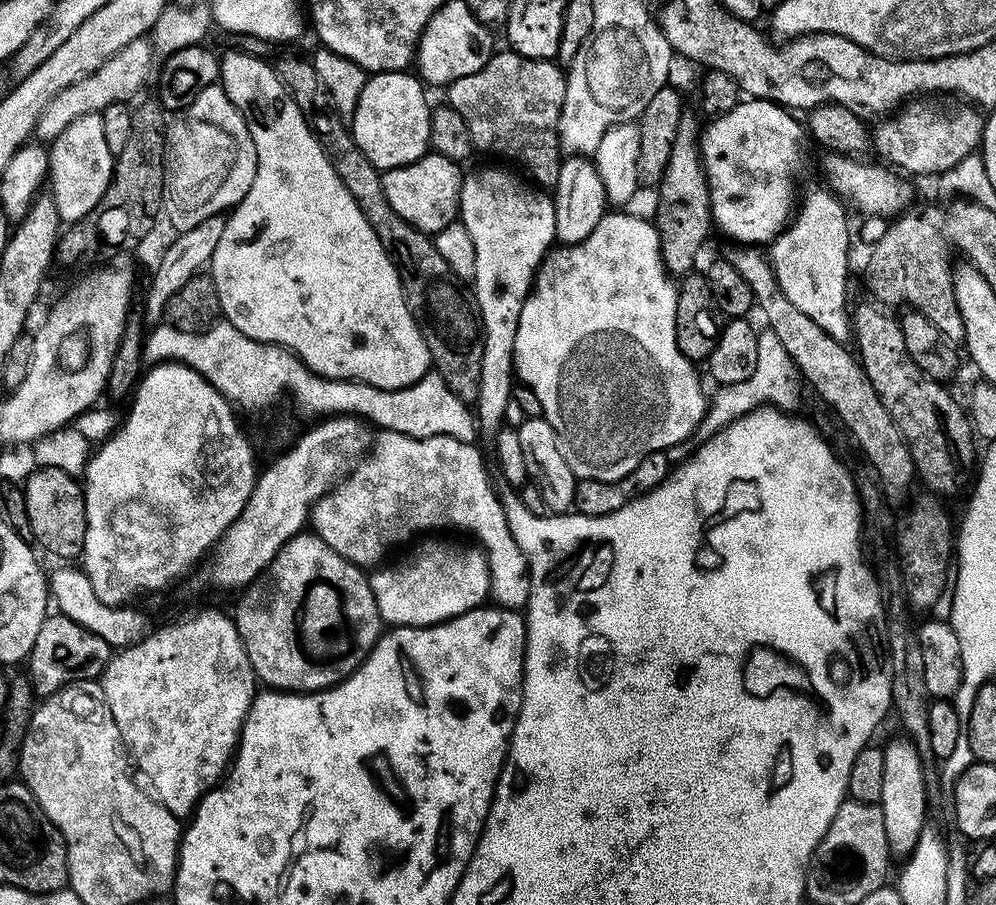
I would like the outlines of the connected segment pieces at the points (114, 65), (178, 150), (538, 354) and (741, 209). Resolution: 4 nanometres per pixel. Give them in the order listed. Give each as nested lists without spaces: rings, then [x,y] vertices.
[[[147,39],[135,40],[109,56],[102,62],[102,66],[98,66],[90,75],[66,86],[66,90],[53,96],[44,108],[42,126],[44,124],[45,138],[43,139],[48,142],[55,140],[66,126],[70,126],[75,119],[88,112],[101,113],[106,106],[131,101],[131,96],[143,86],[144,79],[152,68],[152,56],[154,56],[153,45]]]
[[[220,83],[206,86],[185,108],[177,111],[166,124],[166,179],[162,197],[162,212],[181,233],[194,229],[211,216],[219,216],[235,209],[246,198],[256,173],[256,151],[250,138],[244,115],[230,102]]]
[[[612,210],[604,215],[598,226],[582,242],[567,246],[556,246],[549,251],[541,262],[532,281],[532,291],[522,306],[522,314],[518,318],[518,334],[514,338],[515,375],[519,383],[530,386],[534,394],[538,394],[538,402],[542,402],[544,419],[554,426],[560,437],[560,446],[564,450],[566,462],[570,462],[570,470],[574,470],[577,481],[597,480],[598,482],[618,482],[626,478],[646,458],[655,452],[668,452],[675,444],[680,444],[691,432],[699,429],[708,410],[709,397],[704,397],[704,388],[700,385],[700,376],[696,373],[697,365],[688,360],[678,350],[676,341],[676,313],[678,311],[678,288],[660,256],[660,234],[651,219],[643,220],[640,216],[631,216],[628,210]]]
[[[748,98],[701,131],[700,151],[707,170],[713,223],[741,245],[771,243],[791,219],[794,180],[802,158],[800,126],[791,116],[775,101]]]

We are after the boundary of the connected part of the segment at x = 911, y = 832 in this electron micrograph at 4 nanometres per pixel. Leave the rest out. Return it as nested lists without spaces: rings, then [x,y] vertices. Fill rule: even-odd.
[[[911,739],[892,740],[883,745],[882,758],[882,794],[880,795],[880,809],[882,822],[886,822],[886,842],[889,853],[893,857],[907,857],[916,849],[920,834],[925,829],[924,814],[930,807],[928,791],[924,785],[925,763],[916,750]]]

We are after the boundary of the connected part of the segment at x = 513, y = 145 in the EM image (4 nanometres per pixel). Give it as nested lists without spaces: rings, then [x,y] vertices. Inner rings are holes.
[[[503,50],[504,52],[497,51],[486,62],[486,66],[482,66],[482,70],[478,70],[474,74],[466,74],[466,78],[458,78],[453,84],[447,85],[446,92],[448,92],[448,100],[446,100],[447,107],[453,108],[454,111],[462,117],[466,122],[466,130],[470,130],[470,138],[472,139],[473,149],[479,150],[480,148],[484,152],[488,152],[493,148],[500,156],[505,156],[508,160],[517,160],[522,167],[523,171],[527,173],[529,177],[541,189],[552,190],[555,189],[558,182],[558,174],[560,173],[560,166],[562,163],[562,149],[560,146],[560,138],[557,132],[558,117],[560,114],[560,102],[566,98],[566,72],[559,63],[551,60],[531,60],[525,56],[520,56],[516,52],[511,50]]]

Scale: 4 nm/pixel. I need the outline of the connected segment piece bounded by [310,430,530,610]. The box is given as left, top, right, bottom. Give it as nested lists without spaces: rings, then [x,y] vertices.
[[[387,430],[381,431],[379,435],[377,440],[375,437],[371,441],[370,451],[363,457],[365,460],[356,469],[353,467],[327,496],[323,496],[312,507],[310,524],[316,535],[322,538],[322,542],[326,542],[326,546],[334,546],[334,550],[338,550],[338,554],[342,554],[342,558],[350,563],[376,566],[383,561],[380,559],[389,544],[396,548],[399,544],[410,543],[415,536],[443,533],[440,532],[443,528],[469,532],[474,539],[480,540],[476,542],[488,557],[488,569],[492,572],[491,599],[502,608],[523,609],[530,598],[528,563],[518,542],[514,542],[514,534],[510,534],[504,505],[488,481],[488,468],[484,465],[483,454],[476,449],[477,445],[463,444],[449,436],[415,440],[406,434]]]

